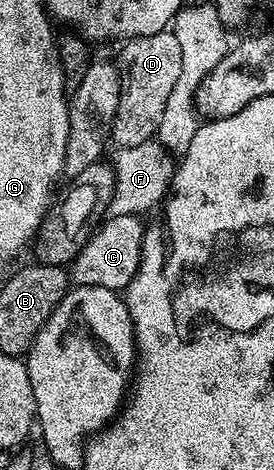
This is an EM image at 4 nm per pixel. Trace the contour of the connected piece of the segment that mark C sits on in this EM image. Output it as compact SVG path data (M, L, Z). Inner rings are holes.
M110 215L101 229L90 235L88 242L79 250L71 265L74 285L103 287L120 293L129 285L141 266L141 247L147 239L147 231L141 225L142 217Z

